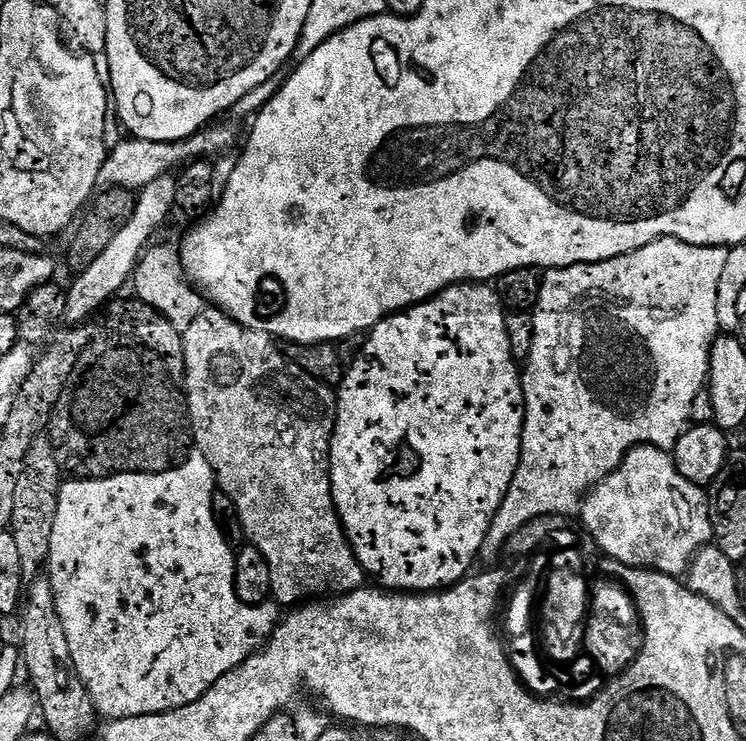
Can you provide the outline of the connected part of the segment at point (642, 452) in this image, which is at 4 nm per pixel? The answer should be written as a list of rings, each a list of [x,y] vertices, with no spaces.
[[[642,444],[639,448],[631,448],[624,456],[624,460],[614,471],[597,484],[582,501],[582,507],[578,513],[579,519],[584,519],[584,528],[592,535],[592,540],[605,553],[607,559],[615,560],[617,564],[625,564],[631,568],[650,568],[654,572],[661,572],[667,576],[683,577],[692,565],[696,553],[712,540],[712,513],[708,507],[708,498],[705,489],[698,484],[692,484],[686,478],[680,476],[676,469],[676,461],[665,449],[651,448],[648,444]]]

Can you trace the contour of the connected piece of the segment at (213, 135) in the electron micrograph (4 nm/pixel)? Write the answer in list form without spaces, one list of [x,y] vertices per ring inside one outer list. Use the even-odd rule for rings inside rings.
[[[213,122],[207,128],[178,142],[150,142],[127,138],[117,148],[113,147],[100,171],[100,184],[104,188],[127,188],[139,190],[150,186],[158,178],[175,173],[181,166],[201,158],[215,158],[231,153],[236,144],[236,128],[232,124]]]

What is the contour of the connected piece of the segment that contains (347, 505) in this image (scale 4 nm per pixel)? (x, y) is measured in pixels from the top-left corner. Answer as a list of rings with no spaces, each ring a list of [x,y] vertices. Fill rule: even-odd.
[[[465,282],[463,284],[453,284],[445,292],[439,292],[430,300],[424,300],[420,304],[413,304],[411,308],[404,309],[403,312],[395,312],[392,316],[385,316],[384,319],[370,329],[367,333],[364,349],[357,354],[356,361],[347,365],[344,381],[341,382],[338,395],[336,397],[336,425],[332,435],[332,449],[330,450],[329,468],[332,470],[332,497],[336,503],[336,512],[340,515],[340,523],[344,526],[344,532],[348,535],[348,541],[352,543],[354,554],[358,562],[364,568],[369,577],[372,576],[381,589],[394,592],[407,592],[409,594],[427,594],[437,590],[452,587],[453,584],[460,583],[473,571],[472,563],[477,563],[480,547],[486,538],[486,534],[492,525],[492,519],[497,510],[502,506],[506,498],[506,490],[510,490],[510,482],[518,470],[520,461],[520,443],[522,442],[522,430],[524,429],[524,386],[522,383],[522,372],[518,367],[518,362],[512,356],[510,350],[510,338],[506,338],[506,308],[502,303],[500,295],[496,293],[495,287],[484,282]]]

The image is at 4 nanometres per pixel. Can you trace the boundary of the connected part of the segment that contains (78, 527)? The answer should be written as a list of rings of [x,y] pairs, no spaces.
[[[198,450],[193,451],[188,460],[183,464],[178,465],[174,470],[170,470],[170,474],[166,476],[128,476],[120,477],[117,480],[108,480],[108,483],[103,483],[100,480],[78,480],[68,478],[63,481],[60,488],[60,497],[58,498],[57,517],[54,518],[53,533],[50,536],[50,548],[48,561],[46,565],[46,579],[50,582],[50,586],[54,586],[54,598],[58,606],[58,618],[62,618],[62,626],[66,630],[66,642],[70,642],[70,654],[74,658],[74,666],[79,683],[86,689],[88,696],[92,699],[92,704],[97,710],[97,713],[108,720],[121,720],[122,718],[134,718],[135,716],[149,716],[150,714],[158,714],[159,712],[173,712],[182,706],[190,706],[190,702],[198,702],[198,698],[202,698],[202,694],[206,694],[206,690],[214,682],[218,682],[218,678],[222,678],[230,670],[234,670],[244,661],[247,656],[251,656],[257,651],[271,636],[273,628],[280,623],[282,612],[279,607],[271,606],[253,606],[244,604],[238,598],[236,593],[236,558],[234,548],[224,541],[224,532],[220,529],[220,524],[216,521],[216,512],[212,509],[212,495],[217,495],[218,485],[216,483],[216,475],[212,472],[210,462],[206,462],[206,458]]]

